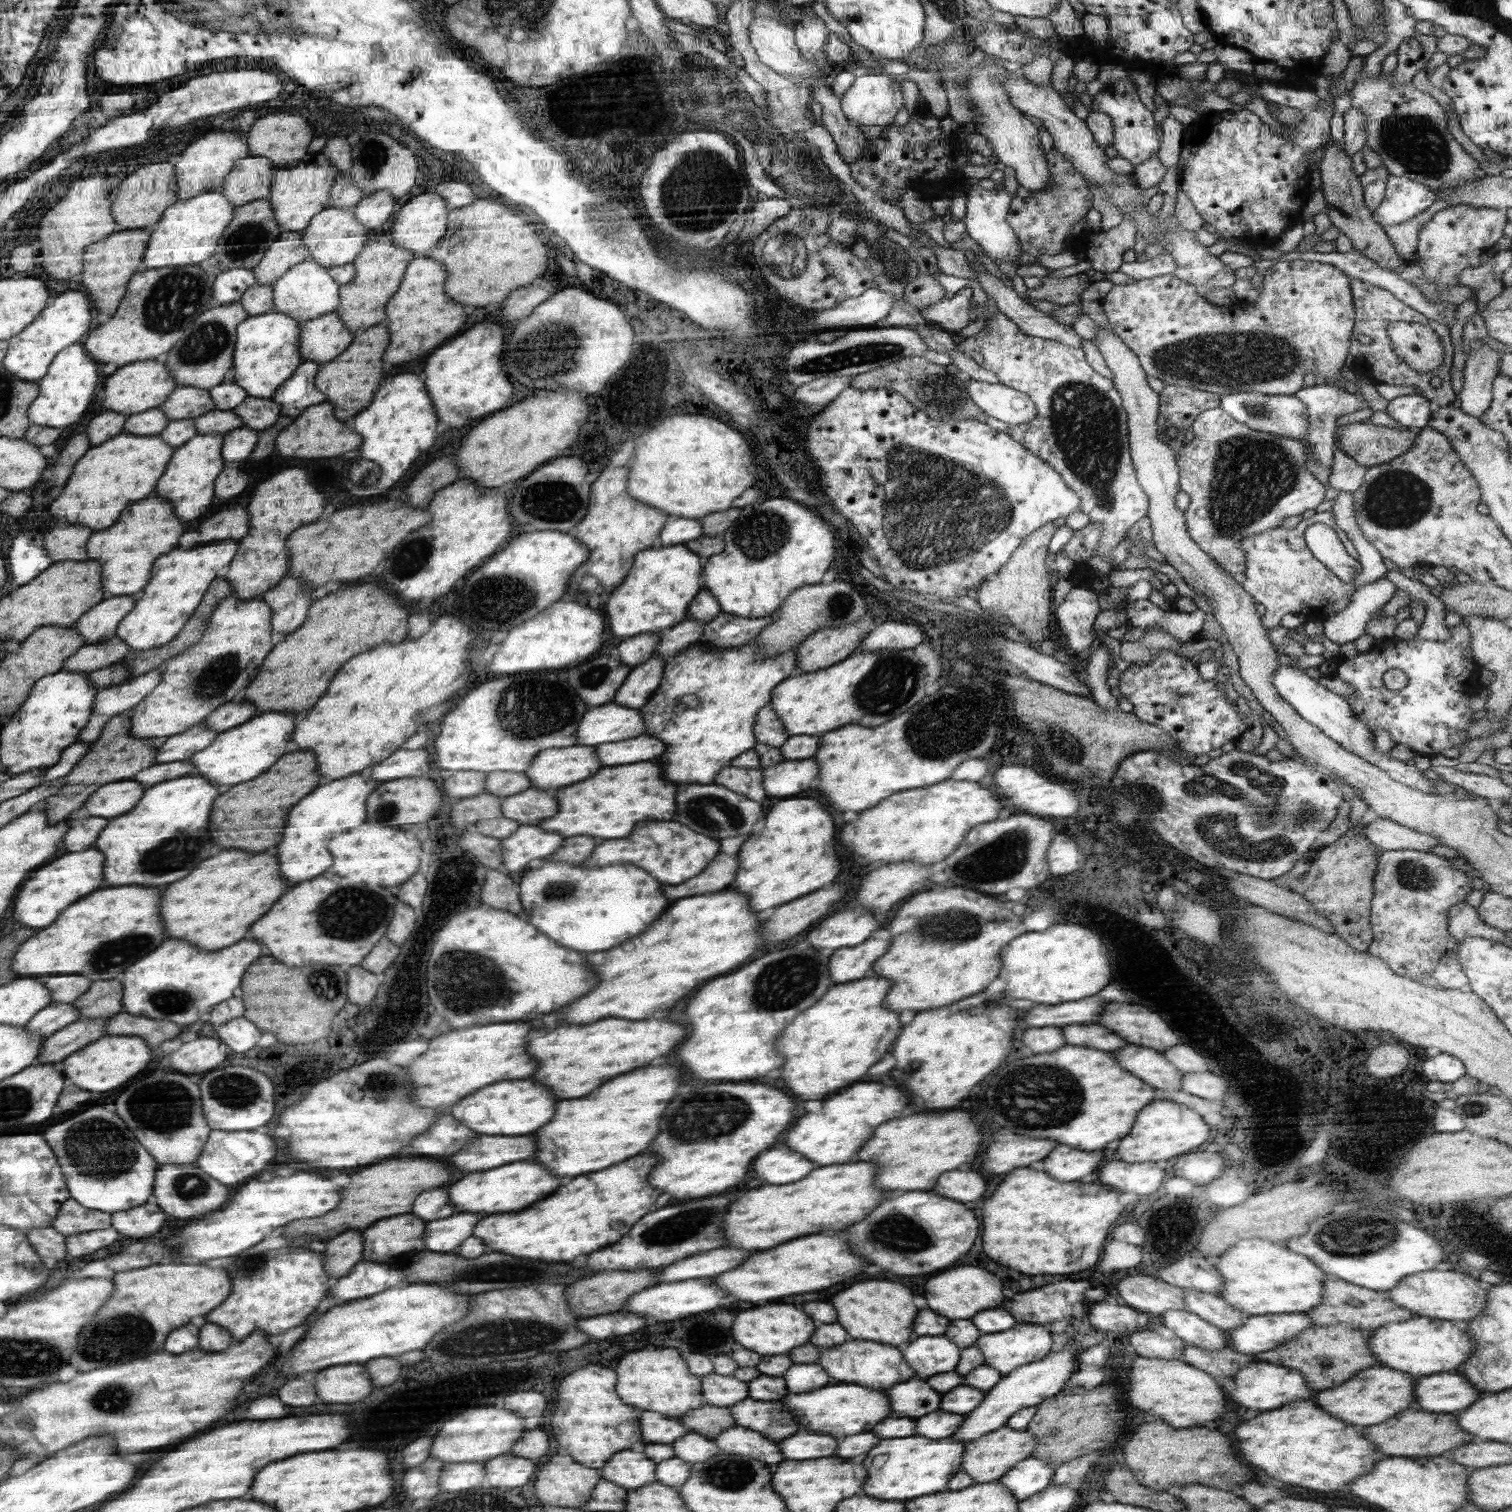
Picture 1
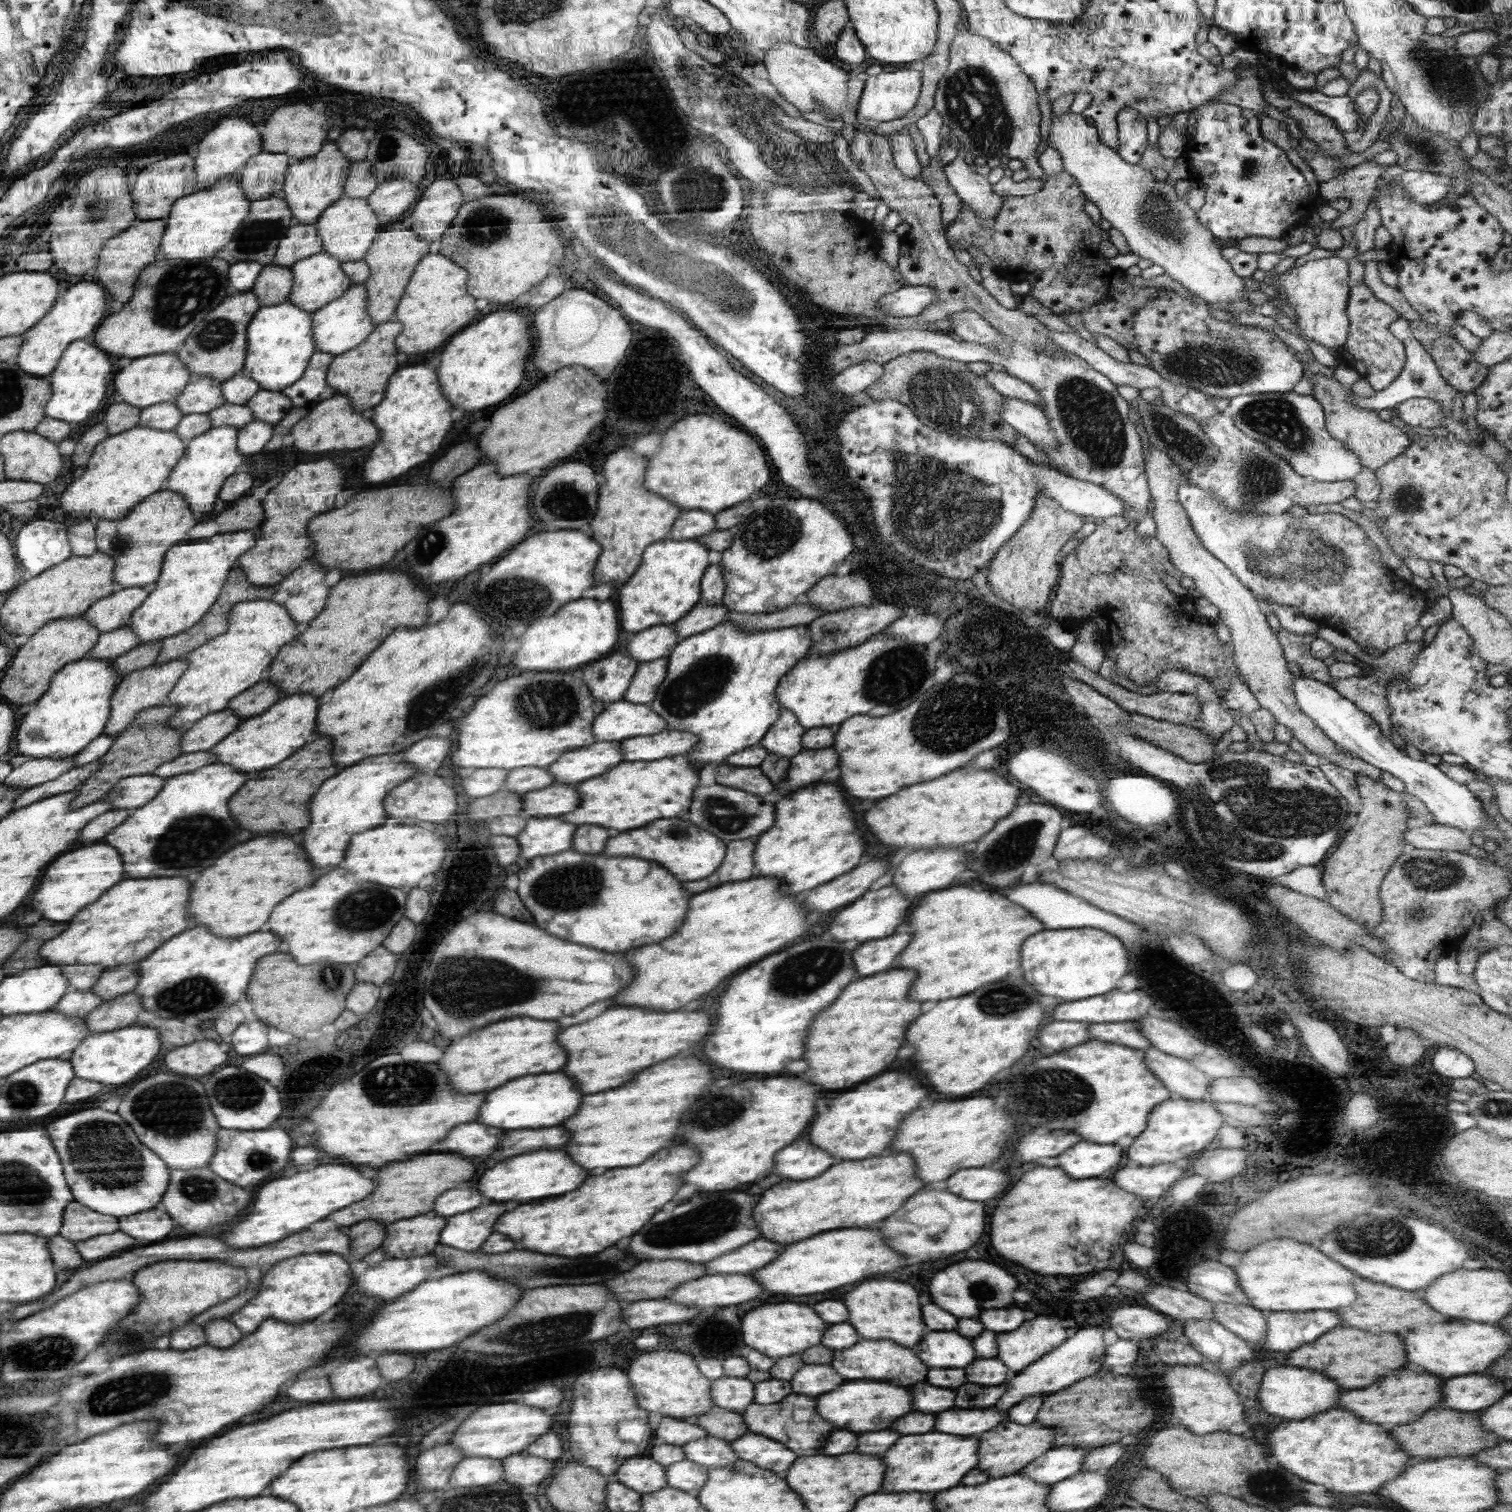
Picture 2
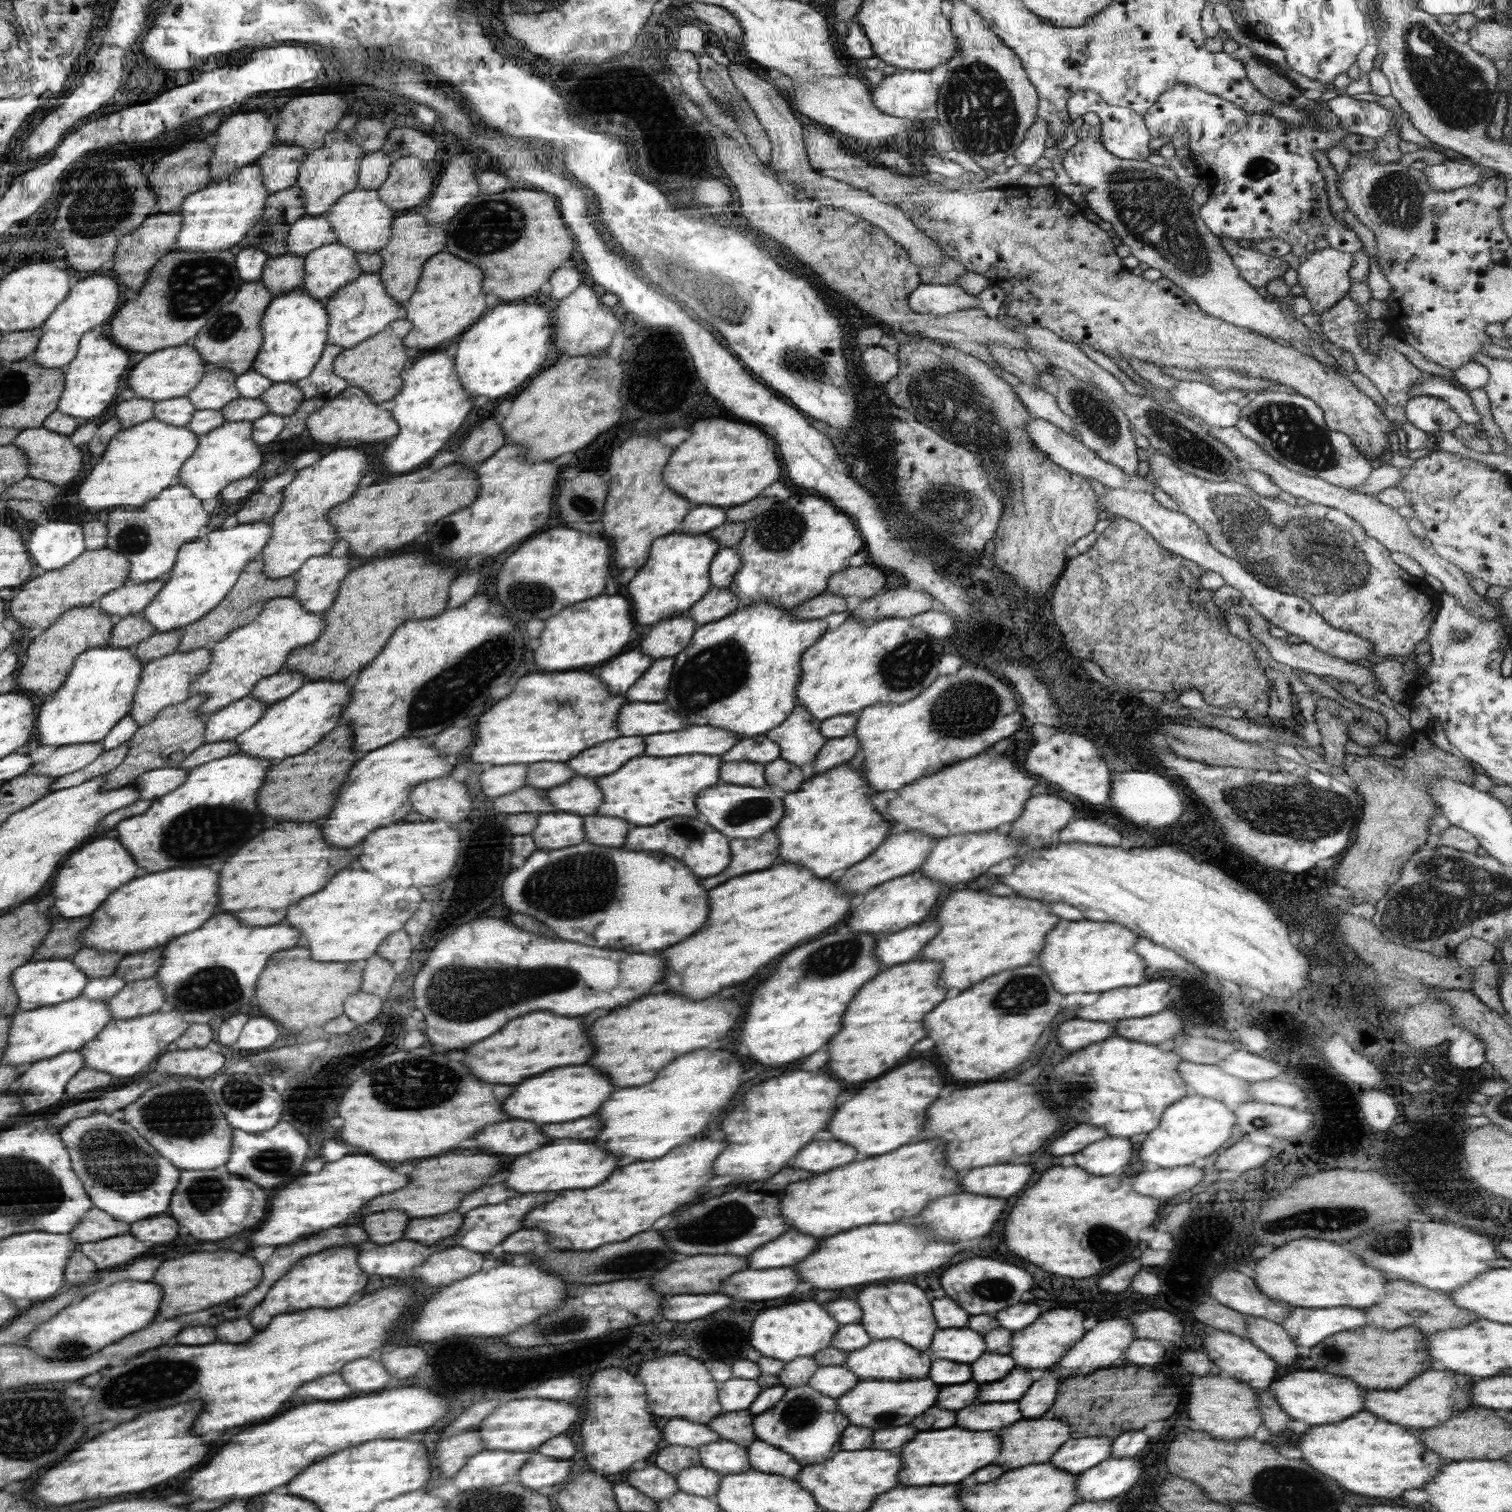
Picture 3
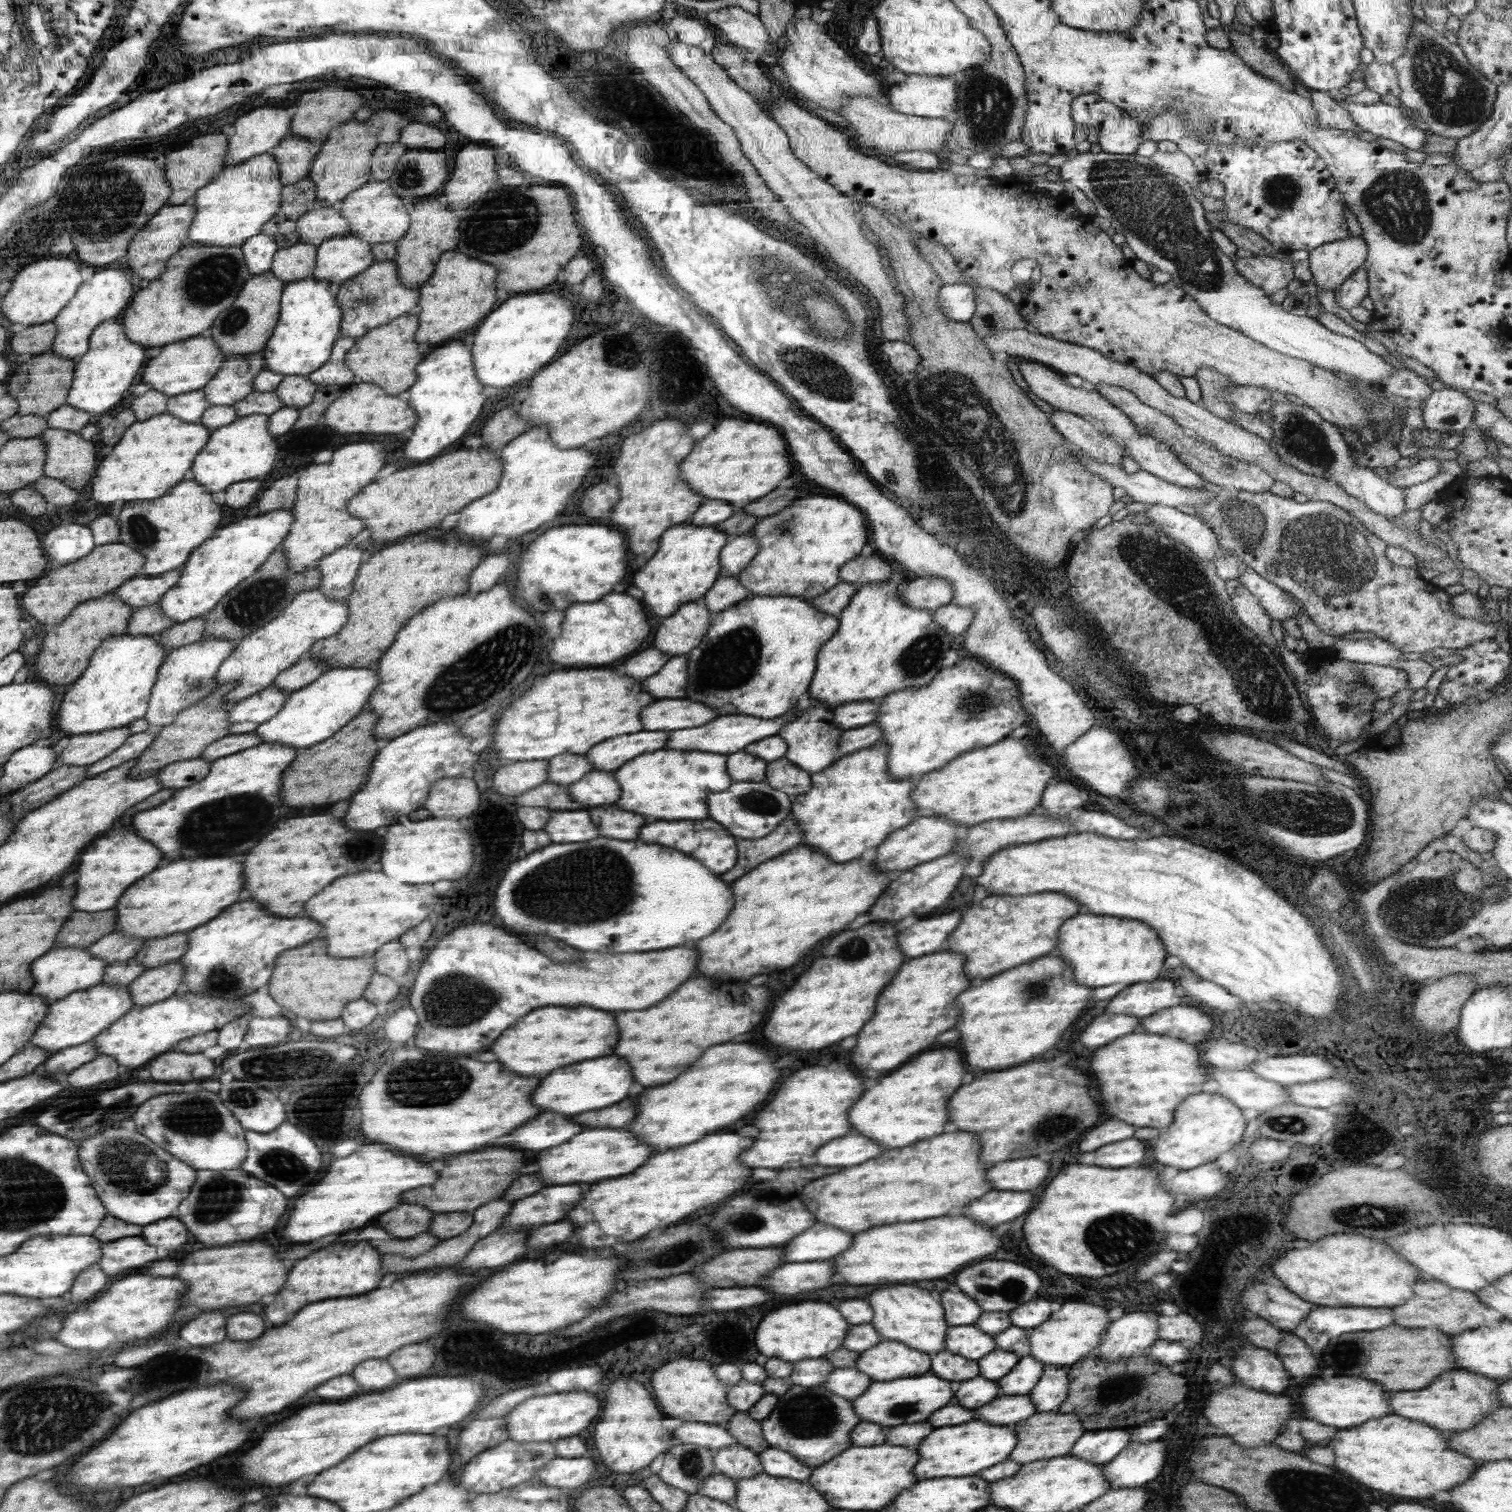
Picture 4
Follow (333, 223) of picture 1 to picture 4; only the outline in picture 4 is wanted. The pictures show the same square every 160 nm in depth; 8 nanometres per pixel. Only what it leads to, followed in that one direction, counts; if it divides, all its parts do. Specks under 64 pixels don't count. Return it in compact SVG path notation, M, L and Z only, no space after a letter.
M372 180L337 204L342 216L350 223L350 234L371 245L398 242L408 234L410 226L409 205L408 201L396 194L388 181Z

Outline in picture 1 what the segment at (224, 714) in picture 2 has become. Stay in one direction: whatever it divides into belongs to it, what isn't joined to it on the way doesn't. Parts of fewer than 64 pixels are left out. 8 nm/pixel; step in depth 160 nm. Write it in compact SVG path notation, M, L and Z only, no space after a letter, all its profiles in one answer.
M202 723L200 726L185 730L182 734L169 736L162 747L157 748L155 764L188 761L194 753L213 744L217 735L218 732Z

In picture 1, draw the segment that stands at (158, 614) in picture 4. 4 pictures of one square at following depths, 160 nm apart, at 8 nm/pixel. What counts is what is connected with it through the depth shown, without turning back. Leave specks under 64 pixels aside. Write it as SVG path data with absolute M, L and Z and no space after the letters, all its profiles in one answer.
M118 636L101 643L85 643L66 661L62 669L90 673L121 662L130 651L126 641Z

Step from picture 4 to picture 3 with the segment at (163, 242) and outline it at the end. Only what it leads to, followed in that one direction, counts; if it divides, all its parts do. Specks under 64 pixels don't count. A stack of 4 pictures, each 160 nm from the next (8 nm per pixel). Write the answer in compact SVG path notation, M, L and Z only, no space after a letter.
M154 212L152 216L134 230L134 234L126 234L126 238L120 238L117 250L114 251L114 266L112 272L116 274L116 280L120 280L129 289L137 292L144 286L149 278L149 273L159 261L173 251L177 245L178 234L182 230L182 216L180 213Z

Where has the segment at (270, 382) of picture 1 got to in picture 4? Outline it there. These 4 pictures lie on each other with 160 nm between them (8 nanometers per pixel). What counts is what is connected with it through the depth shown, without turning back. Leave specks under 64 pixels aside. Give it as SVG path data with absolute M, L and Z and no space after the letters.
M314 276L285 283L284 294L281 298L280 320L273 330L273 336L263 350L266 368L282 374L282 376L307 376L326 364L330 358L336 339L341 336L342 309L338 306L337 298L330 290L330 283Z

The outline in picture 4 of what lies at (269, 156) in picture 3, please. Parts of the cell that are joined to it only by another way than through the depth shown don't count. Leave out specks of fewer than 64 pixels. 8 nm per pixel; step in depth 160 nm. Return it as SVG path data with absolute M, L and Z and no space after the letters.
M291 132L274 150L283 186L308 179L311 166L321 152L321 144Z

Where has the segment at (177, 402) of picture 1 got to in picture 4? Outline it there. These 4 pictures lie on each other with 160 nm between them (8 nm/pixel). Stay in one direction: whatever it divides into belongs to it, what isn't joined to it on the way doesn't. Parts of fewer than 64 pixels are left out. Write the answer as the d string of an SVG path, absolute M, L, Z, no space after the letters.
M263 351L256 354L230 355L216 377L205 385L206 400L212 405L233 406L254 392L254 379L266 368Z

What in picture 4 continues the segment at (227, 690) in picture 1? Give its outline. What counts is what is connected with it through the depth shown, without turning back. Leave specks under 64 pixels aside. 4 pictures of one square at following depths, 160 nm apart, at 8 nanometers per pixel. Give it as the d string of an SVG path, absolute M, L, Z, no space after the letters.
M320 589L298 593L278 617L235 641L234 653L223 662L218 672L219 684L238 682L237 688L226 695L226 702L238 703L261 693L281 672L308 656L317 641L340 633L349 621L348 603L327 597Z

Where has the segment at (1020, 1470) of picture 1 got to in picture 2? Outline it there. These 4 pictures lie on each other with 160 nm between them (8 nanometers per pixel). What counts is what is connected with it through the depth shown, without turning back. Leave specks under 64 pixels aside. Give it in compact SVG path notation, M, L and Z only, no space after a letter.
M1072 1445L1053 1447L1025 1466L1020 1473L1043 1485L1052 1486L1080 1471L1089 1451Z

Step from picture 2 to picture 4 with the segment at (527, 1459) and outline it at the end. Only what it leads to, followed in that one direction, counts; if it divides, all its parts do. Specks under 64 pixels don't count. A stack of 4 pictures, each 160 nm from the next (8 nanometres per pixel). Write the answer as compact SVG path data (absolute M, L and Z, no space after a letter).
M560 1456L551 1460L549 1464L543 1466L534 1481L540 1481L550 1486L558 1488L582 1488L584 1484L588 1484L592 1480L592 1470L596 1472L596 1466L592 1466L592 1458L562 1458Z

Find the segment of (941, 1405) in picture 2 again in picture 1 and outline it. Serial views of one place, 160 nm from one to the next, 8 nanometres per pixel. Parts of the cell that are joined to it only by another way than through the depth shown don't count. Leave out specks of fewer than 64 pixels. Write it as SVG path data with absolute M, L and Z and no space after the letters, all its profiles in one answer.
M918 1378L896 1384L886 1392L890 1396L892 1410L898 1416L910 1416L910 1418L920 1418L924 1414L938 1410L942 1400L942 1394L938 1394L924 1380Z

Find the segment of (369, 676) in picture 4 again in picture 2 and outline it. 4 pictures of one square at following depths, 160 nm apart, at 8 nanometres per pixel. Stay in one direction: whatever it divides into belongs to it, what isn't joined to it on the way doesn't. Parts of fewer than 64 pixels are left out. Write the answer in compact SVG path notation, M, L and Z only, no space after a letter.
M308 694L282 697L266 712L242 721L234 733L229 734L210 751L217 754L218 763L230 763L239 771L250 775L258 775L263 770L274 768L316 736L318 700L316 696Z

